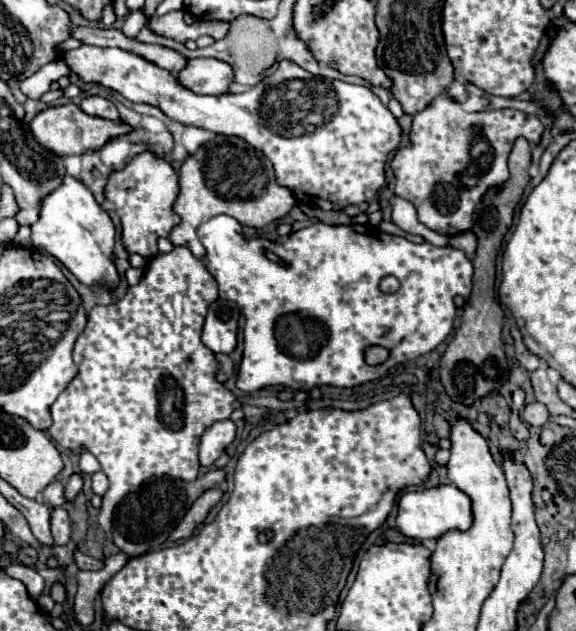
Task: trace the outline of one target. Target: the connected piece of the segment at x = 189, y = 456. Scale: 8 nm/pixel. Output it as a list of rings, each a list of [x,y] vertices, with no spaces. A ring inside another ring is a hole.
[[[174,248],[168,254],[158,254],[148,260],[144,276],[136,286],[128,286],[122,300],[110,306],[94,306],[88,316],[88,326],[76,340],[74,364],[78,366],[78,374],[52,404],[52,426],[48,428],[48,434],[68,450],[80,452],[84,446],[98,458],[110,480],[98,516],[100,526],[108,534],[114,506],[150,476],[194,480],[200,470],[200,434],[214,422],[228,420],[230,414],[240,408],[238,398],[216,380],[218,362],[214,352],[200,342],[206,310],[216,298],[218,284],[204,262],[192,256],[188,248]],[[178,412],[180,428],[170,428],[176,426]]]

